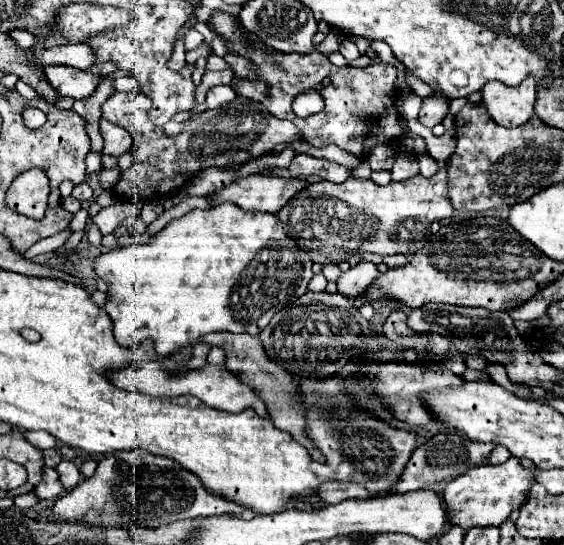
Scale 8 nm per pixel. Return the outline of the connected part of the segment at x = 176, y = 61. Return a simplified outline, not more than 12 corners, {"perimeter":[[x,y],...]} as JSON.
{"perimeter":[[184,39],[174,43],[170,69],[179,71],[186,64]]}

